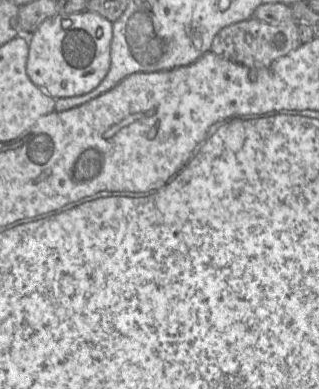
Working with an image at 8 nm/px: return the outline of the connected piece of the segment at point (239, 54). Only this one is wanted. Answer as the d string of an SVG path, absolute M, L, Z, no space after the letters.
M249 18L222 28L213 38L211 53L249 69L265 69L274 61L296 50L302 43L295 21L269 24Z

